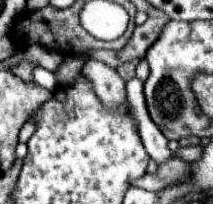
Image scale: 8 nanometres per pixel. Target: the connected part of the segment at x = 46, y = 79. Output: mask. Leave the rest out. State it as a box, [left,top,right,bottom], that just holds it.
[34,67,60,93]

